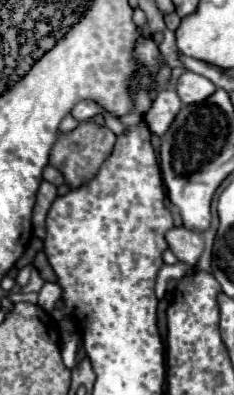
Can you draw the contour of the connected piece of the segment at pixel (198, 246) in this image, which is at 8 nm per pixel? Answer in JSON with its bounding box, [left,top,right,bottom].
[166,227,204,267]

